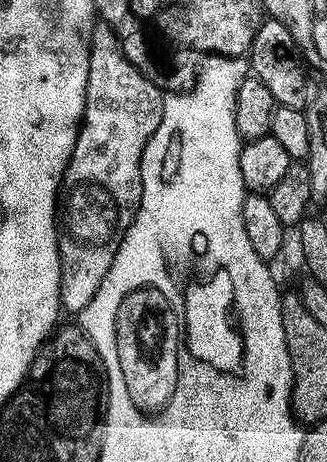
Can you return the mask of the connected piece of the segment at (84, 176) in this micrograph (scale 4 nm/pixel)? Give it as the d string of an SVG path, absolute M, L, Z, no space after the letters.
M98 21L93 27L93 33L89 39L89 71L87 72L87 92L85 93L85 114L81 118L81 124L77 132L75 140L75 148L73 155L69 161L69 167L65 170L65 181L63 183L63 226L69 229L69 234L62 233L59 241L61 243L61 304L66 311L70 310L73 316L80 315L83 308L87 308L87 304L91 304L91 300L95 296L95 292L99 292L99 284L103 284L103 276L107 276L107 272L111 268L111 264L115 260L115 252L119 248L119 244L123 240L123 236L127 232L127 228L131 228L131 224L137 215L137 209L141 203L141 157L147 148L147 140L151 140L151 136L155 132L155 128L159 128L159 120L163 116L163 104L165 103L165 94L151 80L147 80L145 74L141 74L140 69L131 64L127 56L124 55L123 48L120 46L120 39L117 34L105 22Z

